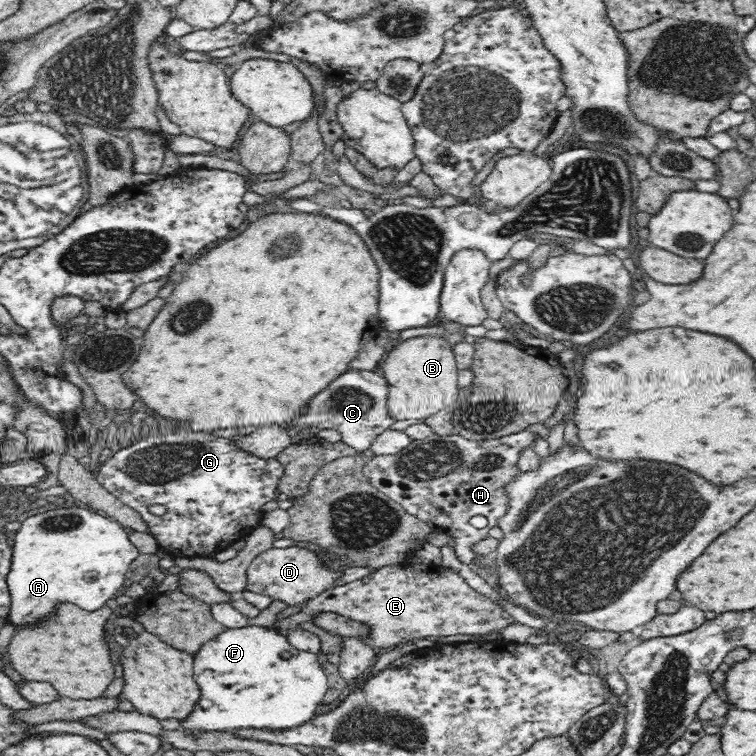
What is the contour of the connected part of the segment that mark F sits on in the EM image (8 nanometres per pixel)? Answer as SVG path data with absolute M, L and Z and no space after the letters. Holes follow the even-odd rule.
M273 627L227 628L203 644L200 652L194 655L194 678L202 696L198 709L190 720L184 720L182 728L218 731L232 727L285 729L302 724L316 712L316 706L323 702L329 688L323 661L322 656L293 647L288 636L283 636ZM284 652L290 652L291 657L284 658Z

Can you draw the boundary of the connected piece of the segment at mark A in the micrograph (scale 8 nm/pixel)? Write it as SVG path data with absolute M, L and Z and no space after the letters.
M56 506L28 517L14 532L5 581L11 596L8 624L14 630L42 628L58 616L58 606L78 604L100 610L123 586L130 563L139 555L124 526L96 510Z

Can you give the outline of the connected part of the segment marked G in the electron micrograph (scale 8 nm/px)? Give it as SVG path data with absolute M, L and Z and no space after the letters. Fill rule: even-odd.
M184 428L176 432L170 432L170 434L143 434L139 438L130 438L126 441L119 452L116 452L108 464L100 470L100 476L98 476L98 482L108 491L111 492L118 500L121 500L122 504L127 507L132 508L140 515L143 520L143 524L147 528L147 532L150 533L156 544L158 544L158 550L162 550L173 557L179 556L180 558L208 558L226 550L229 546L238 545L240 541L244 541L245 538L256 530L256 527L262 524L262 518L264 518L264 504L272 502L272 500L277 500L277 495L279 494L280 482L285 474L284 465L276 457L258 457L254 452L246 450L239 444L238 438L224 438L224 436L216 436L214 431L208 432L194 432L190 430L185 430ZM153 504L163 504L166 506L167 511L161 516L154 515L150 513L150 506Z

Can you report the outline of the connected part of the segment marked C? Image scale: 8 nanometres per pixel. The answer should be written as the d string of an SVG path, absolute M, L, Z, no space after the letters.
M348 370L337 380L334 380L321 394L310 400L306 414L302 420L291 423L295 430L306 426L319 428L334 428L341 434L341 441L354 448L356 452L369 454L372 443L382 432L394 423L387 418L385 404L387 401L388 387L378 370Z

